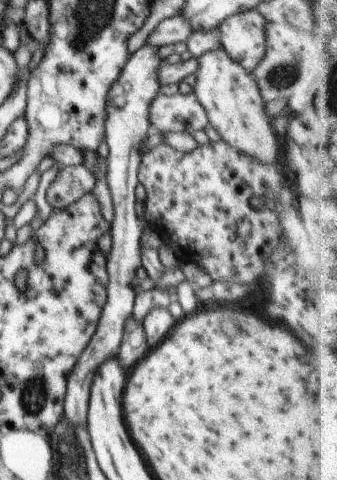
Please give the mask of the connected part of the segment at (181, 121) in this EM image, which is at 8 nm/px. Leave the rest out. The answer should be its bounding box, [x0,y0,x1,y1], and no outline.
[149,92,209,134]

